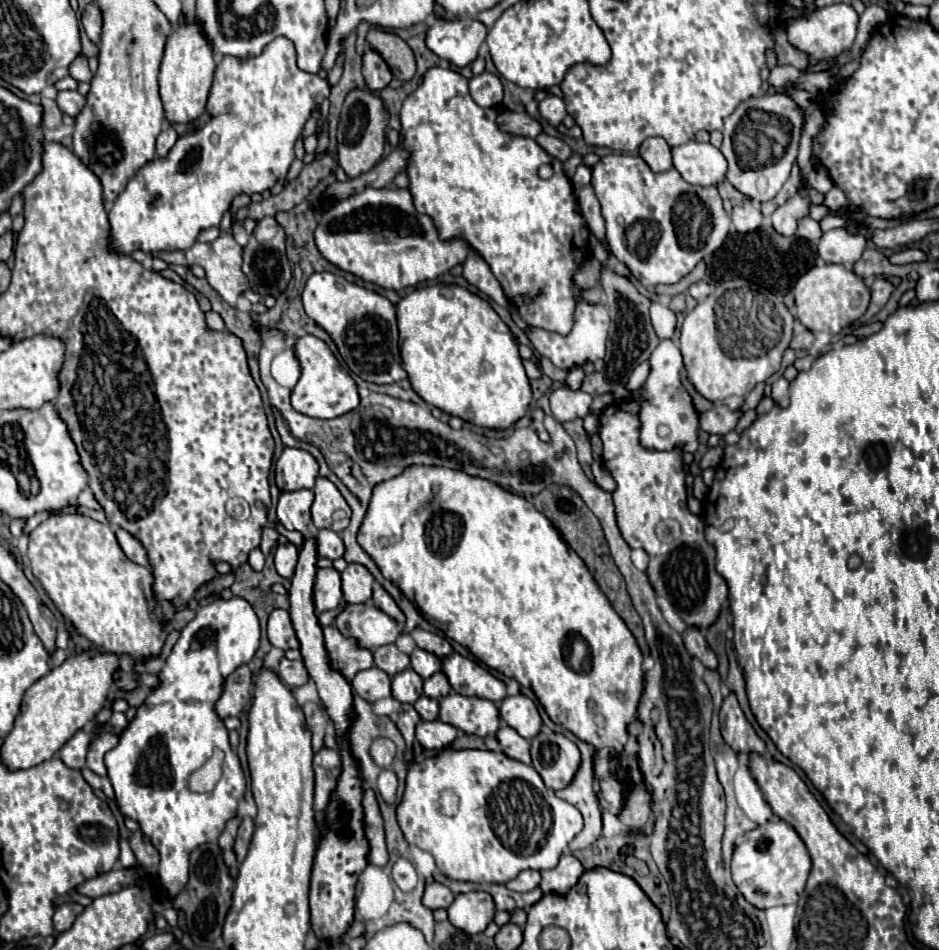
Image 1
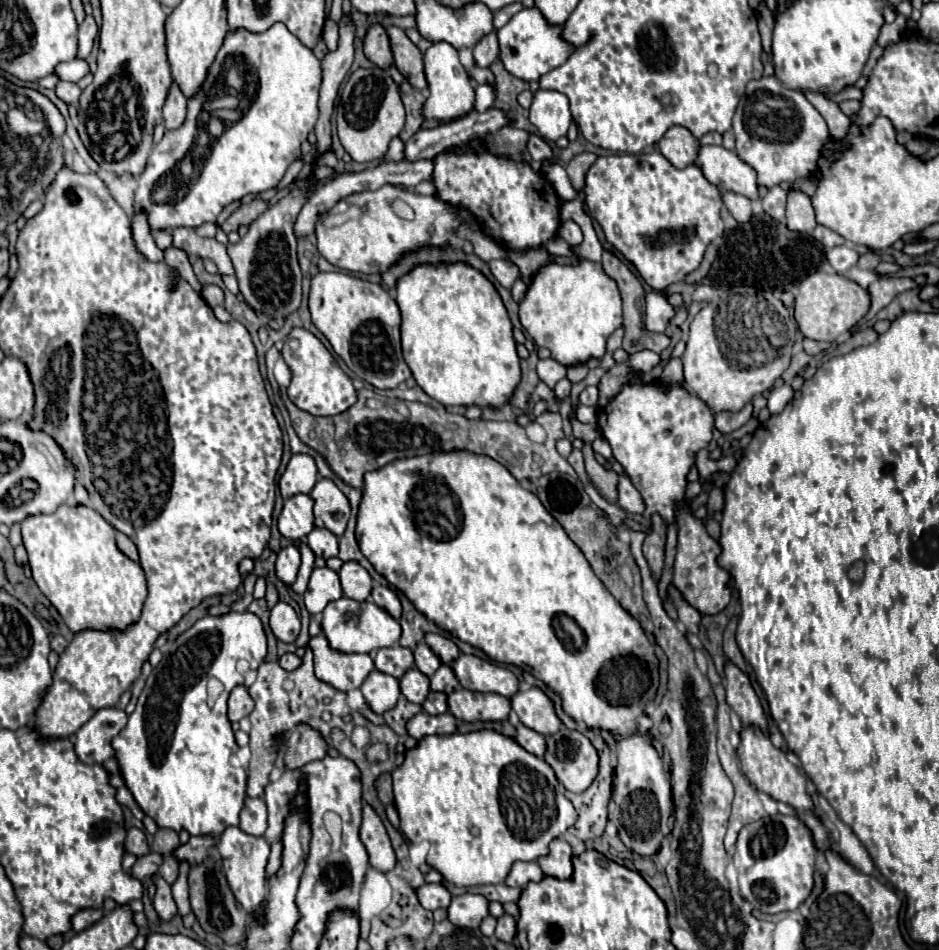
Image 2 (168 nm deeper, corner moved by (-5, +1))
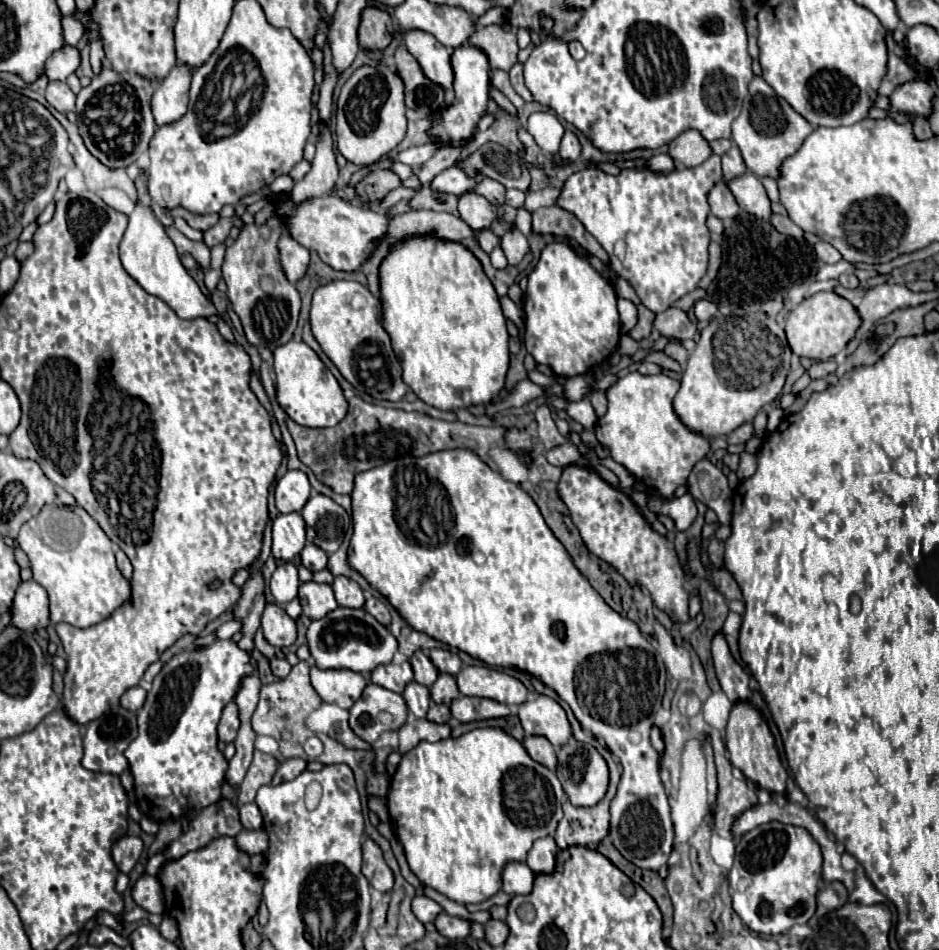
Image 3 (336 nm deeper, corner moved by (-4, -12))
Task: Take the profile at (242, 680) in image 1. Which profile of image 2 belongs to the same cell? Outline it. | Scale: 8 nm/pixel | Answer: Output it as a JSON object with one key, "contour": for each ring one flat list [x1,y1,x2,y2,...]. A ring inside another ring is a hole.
{"contour":[[244,685,234,687,232,693,230,693,230,697,228,697,228,719,232,723,240,721,242,717,250,715,252,709,254,709,254,701,248,695,248,689]]}

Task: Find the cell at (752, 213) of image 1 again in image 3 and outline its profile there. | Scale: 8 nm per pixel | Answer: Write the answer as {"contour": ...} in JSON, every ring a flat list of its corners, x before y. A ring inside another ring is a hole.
{"contour":[[719,182,713,186,713,190,709,194,709,206,711,206,711,214,715,214,721,220,725,220,725,218,735,220,739,214,739,206,737,206,733,194,727,190,725,182]]}

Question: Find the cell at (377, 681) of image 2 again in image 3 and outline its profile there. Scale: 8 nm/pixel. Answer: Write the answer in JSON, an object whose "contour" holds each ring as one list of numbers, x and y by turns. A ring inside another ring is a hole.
{"contour":[[371,682,351,706,349,714,349,726,353,732,373,744,383,732,399,730,405,724,407,704,401,694]]}

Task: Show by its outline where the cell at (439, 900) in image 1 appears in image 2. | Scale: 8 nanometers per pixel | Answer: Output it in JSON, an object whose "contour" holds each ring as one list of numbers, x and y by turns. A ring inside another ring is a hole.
{"contour":[[424,883,420,889,418,889,418,901,424,909,428,911,434,911,438,907,448,907,450,905,450,893,446,891,444,885,436,885,436,883]]}

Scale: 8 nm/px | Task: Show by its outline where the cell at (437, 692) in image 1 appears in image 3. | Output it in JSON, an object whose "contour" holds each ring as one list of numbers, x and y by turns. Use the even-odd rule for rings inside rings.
{"contour":[[439,674,437,682,431,686,431,698,437,704,451,704,459,696,455,676,451,674]]}

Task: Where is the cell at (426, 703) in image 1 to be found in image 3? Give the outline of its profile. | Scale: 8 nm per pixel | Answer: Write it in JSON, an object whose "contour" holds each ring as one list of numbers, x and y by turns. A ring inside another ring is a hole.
{"contour":[[435,702,431,704,431,708,427,712,427,720,435,722,435,724,445,724,445,722,449,722,449,718,451,718,451,712,445,704,435,704]]}

